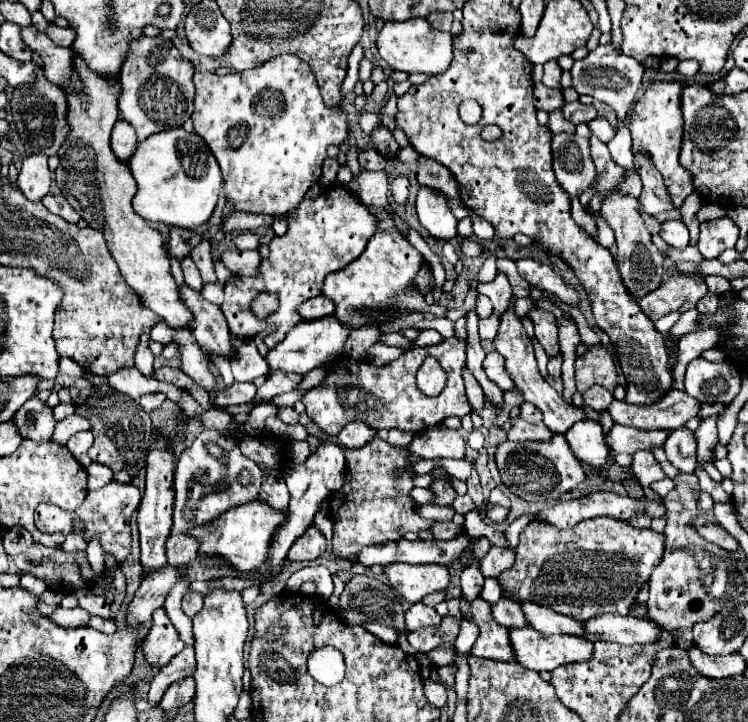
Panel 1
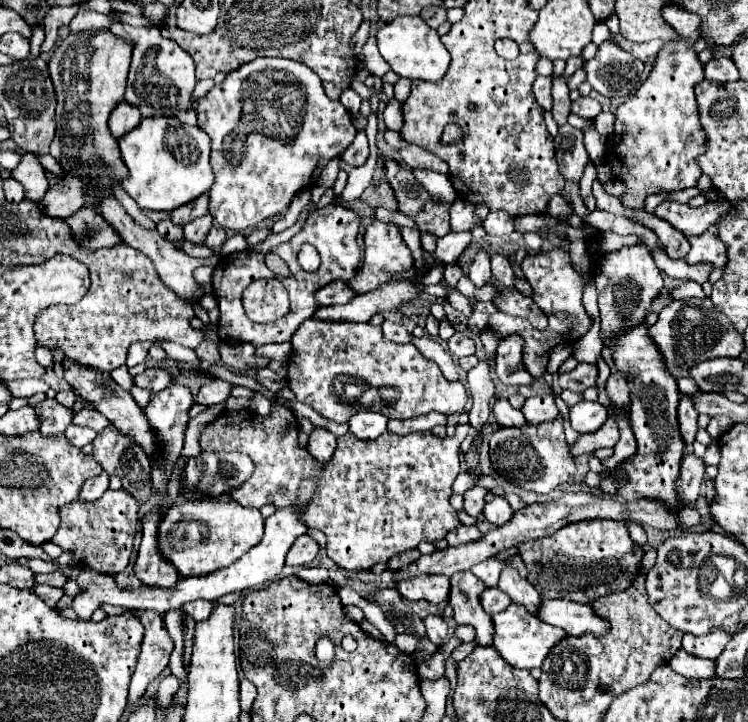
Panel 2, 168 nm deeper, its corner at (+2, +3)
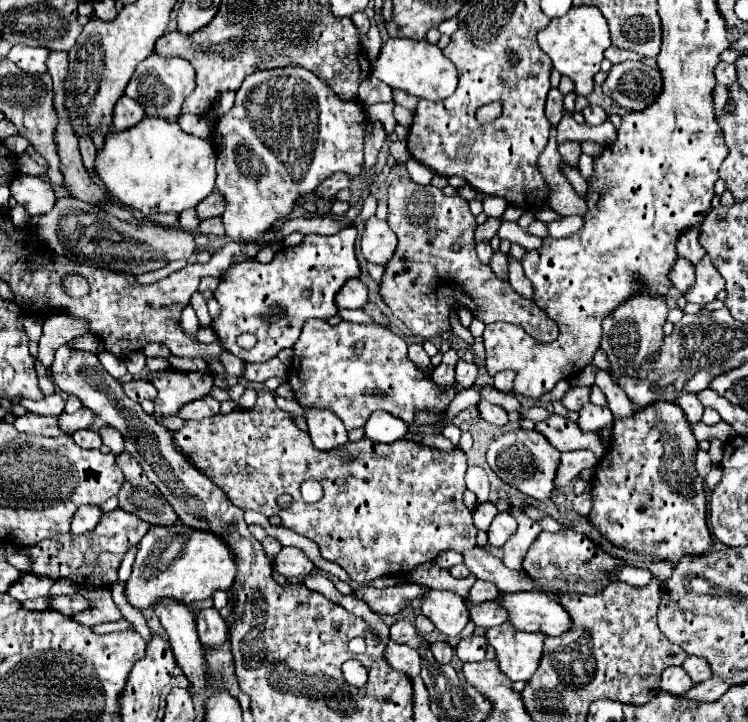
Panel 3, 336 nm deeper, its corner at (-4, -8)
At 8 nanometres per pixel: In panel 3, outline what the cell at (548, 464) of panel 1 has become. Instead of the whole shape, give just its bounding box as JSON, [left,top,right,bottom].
[488,431,560,501]

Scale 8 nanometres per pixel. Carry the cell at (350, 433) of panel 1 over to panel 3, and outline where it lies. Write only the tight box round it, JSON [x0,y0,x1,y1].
[364,411,408,443]

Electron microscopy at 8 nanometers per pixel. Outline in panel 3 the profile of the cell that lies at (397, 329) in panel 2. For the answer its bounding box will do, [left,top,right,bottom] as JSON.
[408,343,432,369]

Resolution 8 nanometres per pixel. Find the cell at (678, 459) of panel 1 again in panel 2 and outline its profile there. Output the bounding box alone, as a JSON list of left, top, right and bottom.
[678,394,698,446]

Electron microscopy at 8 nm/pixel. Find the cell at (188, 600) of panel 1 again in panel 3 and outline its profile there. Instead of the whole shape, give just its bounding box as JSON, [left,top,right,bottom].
[196,607,228,649]

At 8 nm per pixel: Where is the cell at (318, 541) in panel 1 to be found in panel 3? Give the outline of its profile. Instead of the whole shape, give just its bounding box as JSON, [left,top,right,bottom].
[276,547,314,577]

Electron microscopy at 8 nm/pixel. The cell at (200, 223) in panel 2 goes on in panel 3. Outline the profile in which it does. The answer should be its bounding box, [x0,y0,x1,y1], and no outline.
[198,217,224,235]

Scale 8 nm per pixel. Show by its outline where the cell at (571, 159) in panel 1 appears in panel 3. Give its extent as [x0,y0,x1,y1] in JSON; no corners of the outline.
[560,141,582,167]

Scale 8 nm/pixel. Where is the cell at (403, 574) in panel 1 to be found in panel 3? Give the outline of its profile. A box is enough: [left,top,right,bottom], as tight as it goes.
[420,591,468,637]

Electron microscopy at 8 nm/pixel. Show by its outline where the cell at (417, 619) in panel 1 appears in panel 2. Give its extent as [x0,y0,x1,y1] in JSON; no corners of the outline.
[424,616,448,646]

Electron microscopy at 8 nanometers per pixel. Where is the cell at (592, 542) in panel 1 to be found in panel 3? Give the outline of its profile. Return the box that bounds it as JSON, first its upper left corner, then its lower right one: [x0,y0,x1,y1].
[522,529,626,595]

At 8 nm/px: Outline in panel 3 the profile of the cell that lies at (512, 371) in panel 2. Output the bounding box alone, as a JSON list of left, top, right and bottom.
[494,371,516,393]

